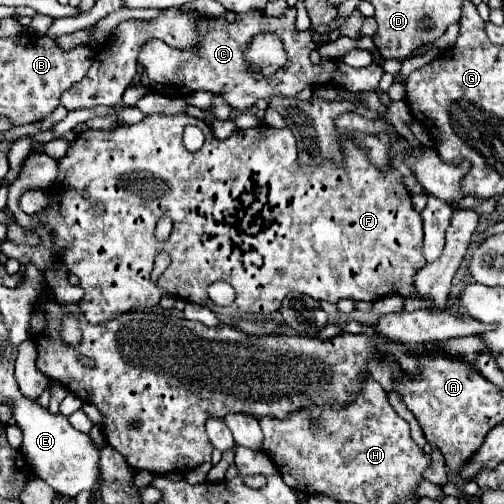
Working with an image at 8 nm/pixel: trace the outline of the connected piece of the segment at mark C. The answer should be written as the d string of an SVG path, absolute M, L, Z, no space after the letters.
M288 8L288 12L278 18L278 30L276 18L270 18L262 12L230 12L228 18L210 18L206 20L206 26L198 26L198 48L180 50L154 38L142 44L138 62L148 74L148 88L152 88L152 92L172 98L186 98L196 90L208 90L220 94L238 112L252 108L260 98L270 100L272 96L296 96L306 86L332 84L342 86L350 92L378 88L378 82L382 78L382 68L378 64L372 64L368 68L350 68L342 62L320 62L318 66L314 66L310 62L310 52L318 46L312 40L314 30L310 28L306 32L298 32L292 28L294 20L296 8Z

